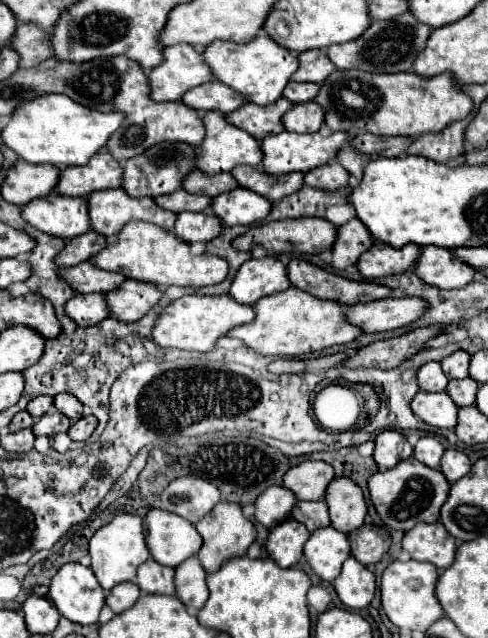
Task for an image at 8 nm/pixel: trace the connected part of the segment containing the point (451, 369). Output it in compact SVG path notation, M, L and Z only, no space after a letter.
M455 351L453 355L445 357L441 361L445 375L449 379L459 379L459 377L451 377L451 375L469 375L469 359L471 359L471 355L467 351Z

